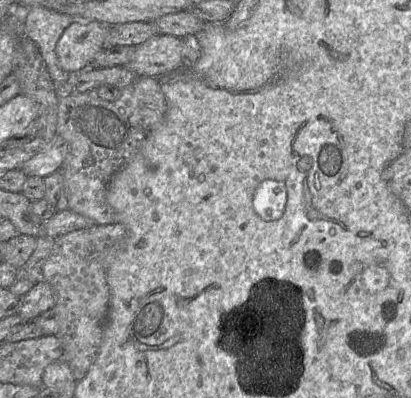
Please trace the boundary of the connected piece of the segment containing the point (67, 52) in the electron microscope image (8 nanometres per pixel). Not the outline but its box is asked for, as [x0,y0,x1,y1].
[56,21,109,73]

